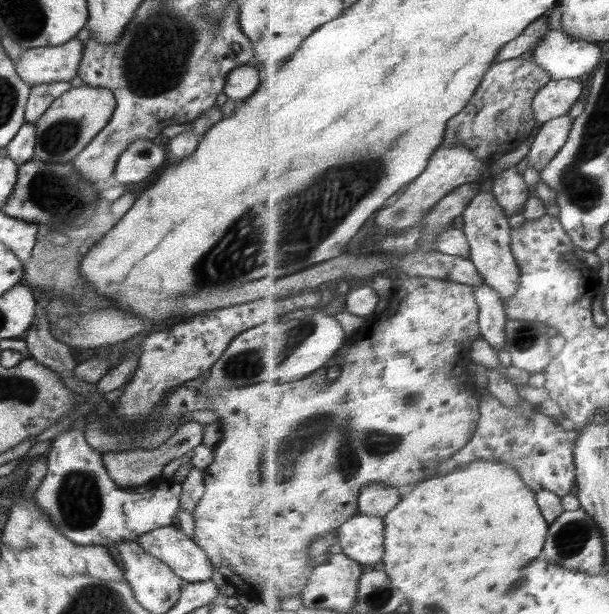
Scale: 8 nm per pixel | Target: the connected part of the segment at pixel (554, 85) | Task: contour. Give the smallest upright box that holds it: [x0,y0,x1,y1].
[534,80,583,132]

